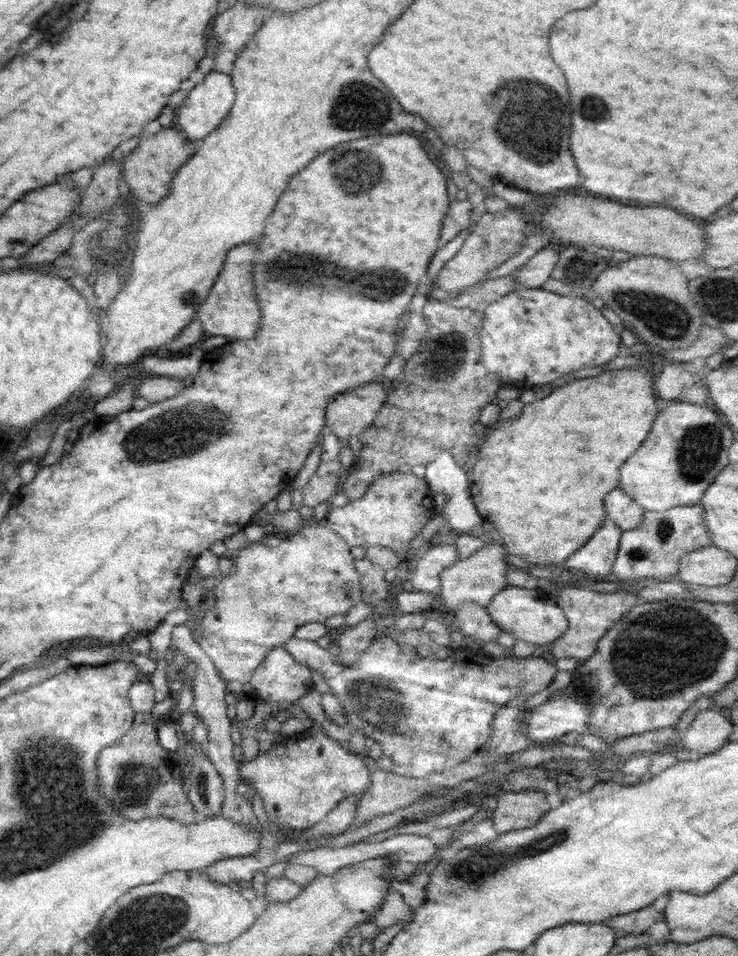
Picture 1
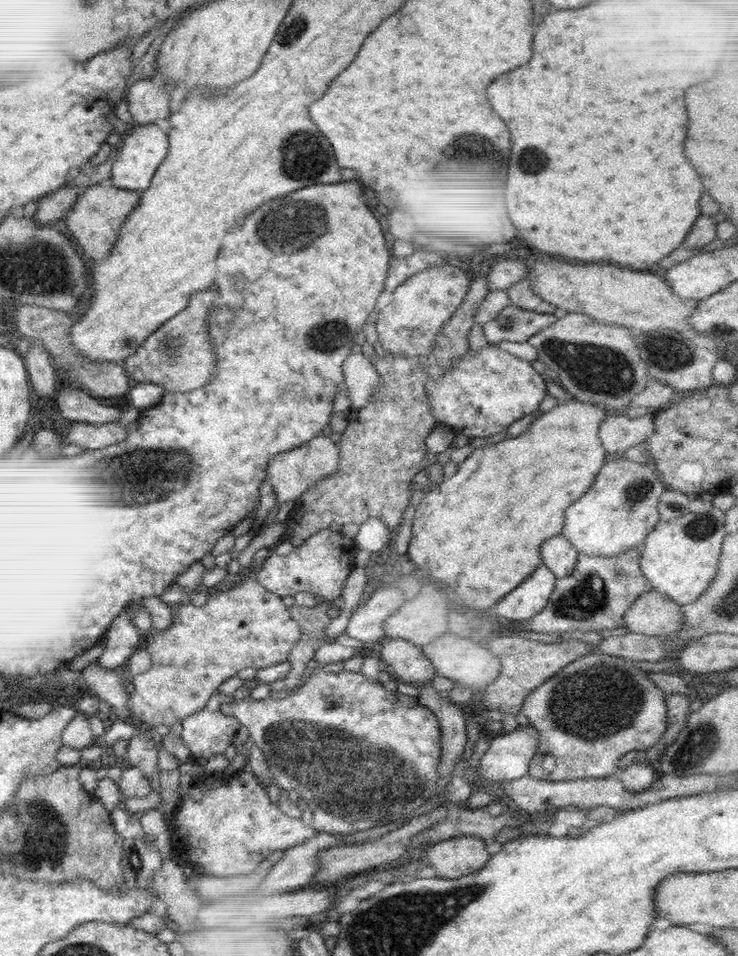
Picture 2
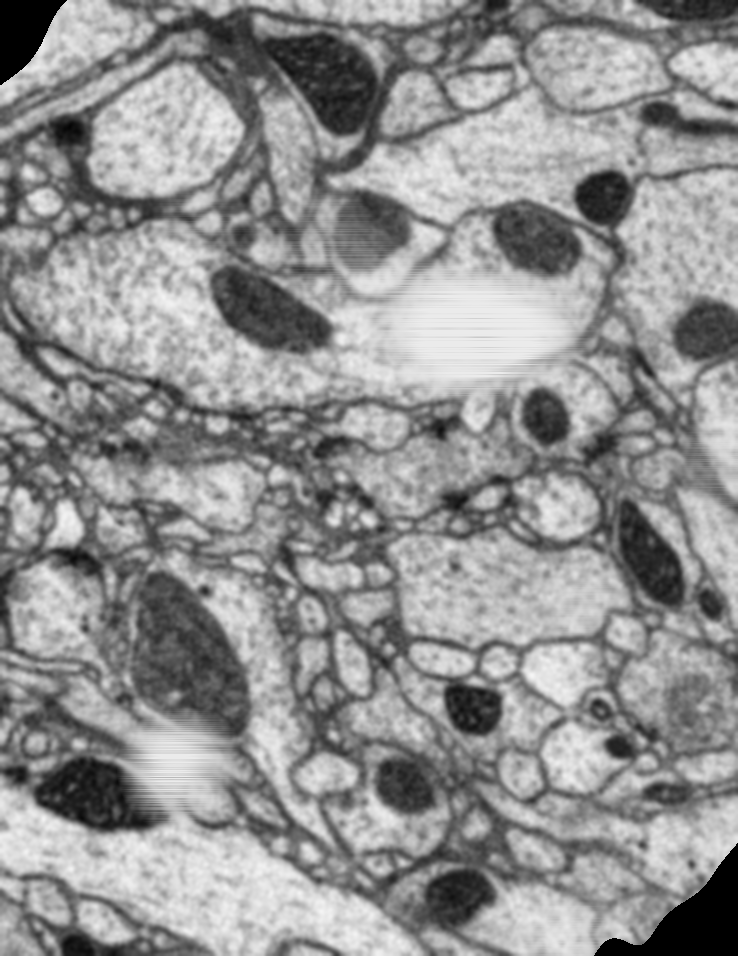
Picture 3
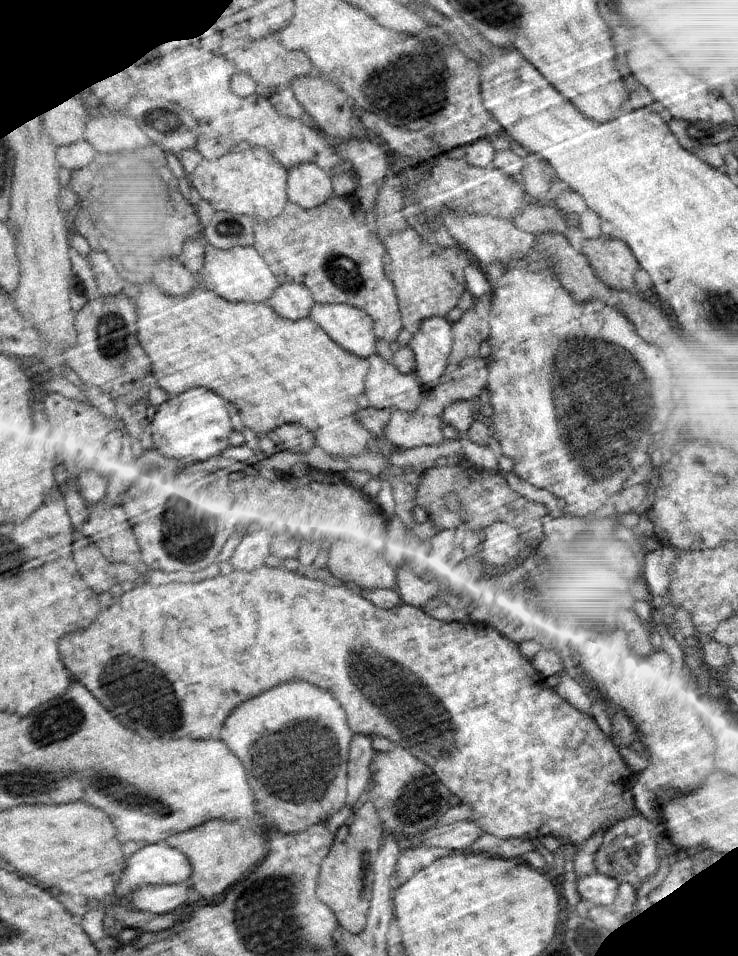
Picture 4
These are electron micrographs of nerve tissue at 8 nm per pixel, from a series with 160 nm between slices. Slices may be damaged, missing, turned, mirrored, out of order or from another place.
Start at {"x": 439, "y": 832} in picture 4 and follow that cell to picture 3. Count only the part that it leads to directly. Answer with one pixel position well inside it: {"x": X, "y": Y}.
{"x": 237, "y": 185}

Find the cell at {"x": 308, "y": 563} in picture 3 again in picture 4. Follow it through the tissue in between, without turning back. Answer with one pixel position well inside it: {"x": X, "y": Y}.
{"x": 466, "y": 379}

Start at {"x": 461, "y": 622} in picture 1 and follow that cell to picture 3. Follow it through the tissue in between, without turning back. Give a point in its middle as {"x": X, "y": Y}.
{"x": 311, "y": 619}

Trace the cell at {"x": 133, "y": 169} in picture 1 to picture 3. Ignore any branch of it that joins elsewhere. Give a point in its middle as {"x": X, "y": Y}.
{"x": 416, "y": 101}

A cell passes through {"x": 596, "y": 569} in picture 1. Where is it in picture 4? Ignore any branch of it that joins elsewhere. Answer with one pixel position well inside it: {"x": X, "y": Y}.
{"x": 350, "y": 327}

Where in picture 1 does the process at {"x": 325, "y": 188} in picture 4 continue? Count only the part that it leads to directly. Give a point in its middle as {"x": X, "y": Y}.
{"x": 708, "y": 567}

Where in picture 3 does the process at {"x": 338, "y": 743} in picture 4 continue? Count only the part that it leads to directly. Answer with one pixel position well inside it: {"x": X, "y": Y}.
{"x": 375, "y": 247}

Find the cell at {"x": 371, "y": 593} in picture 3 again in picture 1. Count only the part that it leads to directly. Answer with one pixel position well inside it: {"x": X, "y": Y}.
{"x": 477, "y": 580}

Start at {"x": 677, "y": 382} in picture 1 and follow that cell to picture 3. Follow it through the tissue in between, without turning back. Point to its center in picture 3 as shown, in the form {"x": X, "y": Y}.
{"x": 629, "y": 635}

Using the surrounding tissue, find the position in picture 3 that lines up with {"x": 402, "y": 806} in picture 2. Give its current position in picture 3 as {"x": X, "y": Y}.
{"x": 196, "y": 718}

